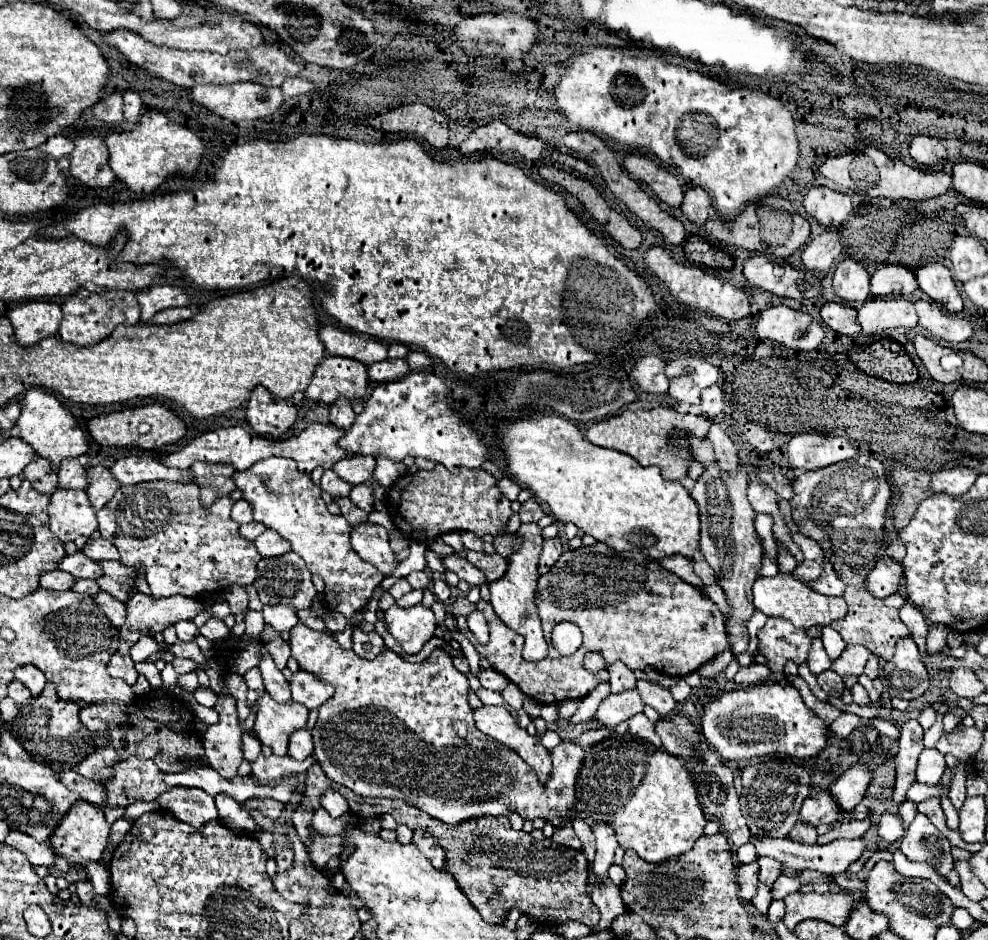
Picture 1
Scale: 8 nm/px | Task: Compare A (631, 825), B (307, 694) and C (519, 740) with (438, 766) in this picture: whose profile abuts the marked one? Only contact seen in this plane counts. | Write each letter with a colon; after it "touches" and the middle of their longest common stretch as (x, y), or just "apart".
A: touches (575, 784)
B: touches (323, 679)
C: touches (515, 751)

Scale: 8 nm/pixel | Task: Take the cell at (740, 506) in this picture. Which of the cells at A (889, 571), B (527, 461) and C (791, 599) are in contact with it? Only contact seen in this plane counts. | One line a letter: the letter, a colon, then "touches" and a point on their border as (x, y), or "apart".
A: apart
B: touches (699, 521)
C: touches (752, 593)

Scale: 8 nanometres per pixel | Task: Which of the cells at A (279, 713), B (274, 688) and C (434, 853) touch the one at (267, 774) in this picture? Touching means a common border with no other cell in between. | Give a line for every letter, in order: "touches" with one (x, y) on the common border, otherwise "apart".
A: touches (279, 755)
B: apart
C: apart

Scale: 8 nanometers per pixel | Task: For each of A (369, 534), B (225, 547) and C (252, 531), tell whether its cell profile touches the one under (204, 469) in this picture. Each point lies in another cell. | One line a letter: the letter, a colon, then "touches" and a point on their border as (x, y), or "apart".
A: apart
B: touches (200, 499)
C: apart

